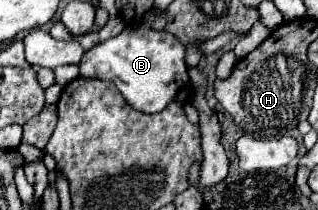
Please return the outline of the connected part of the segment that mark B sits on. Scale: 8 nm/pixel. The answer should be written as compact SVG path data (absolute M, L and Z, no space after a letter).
M125 26L119 36L95 44L83 54L79 62L79 76L113 82L127 104L147 114L161 112L171 100L187 102L191 94L185 46L173 34L147 26Z

